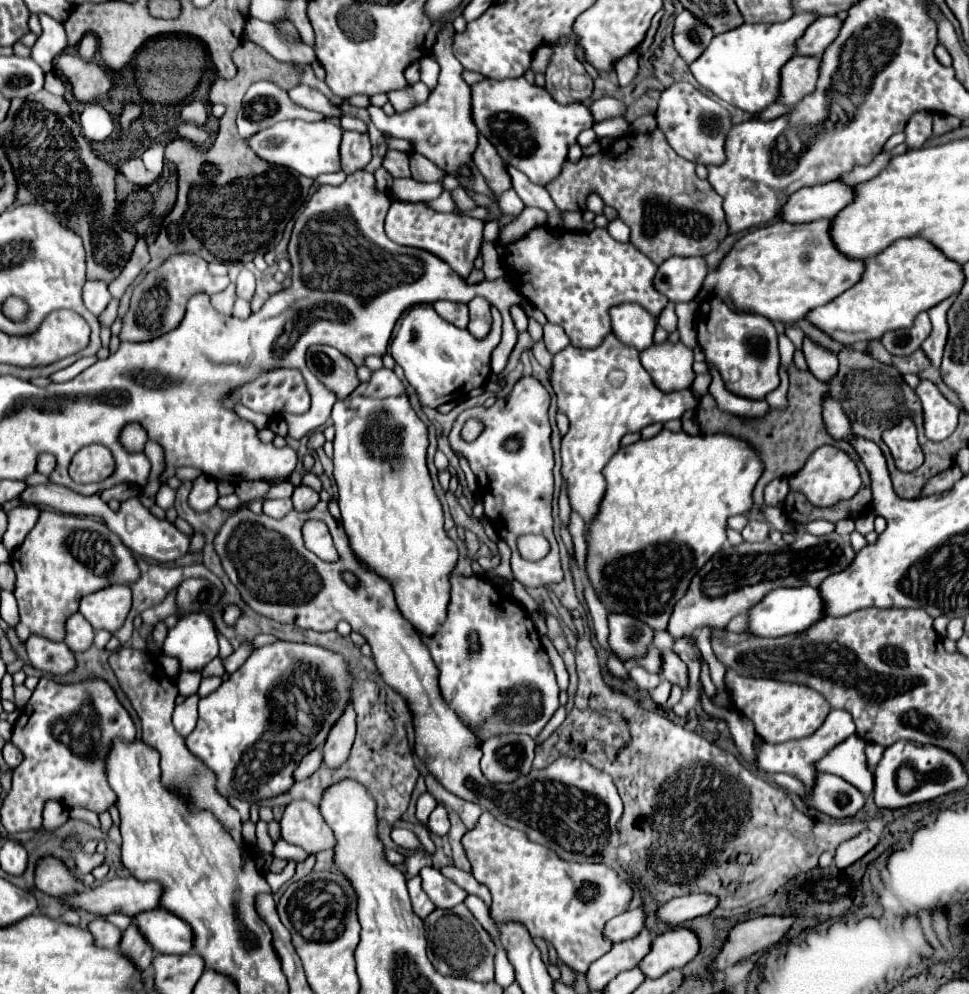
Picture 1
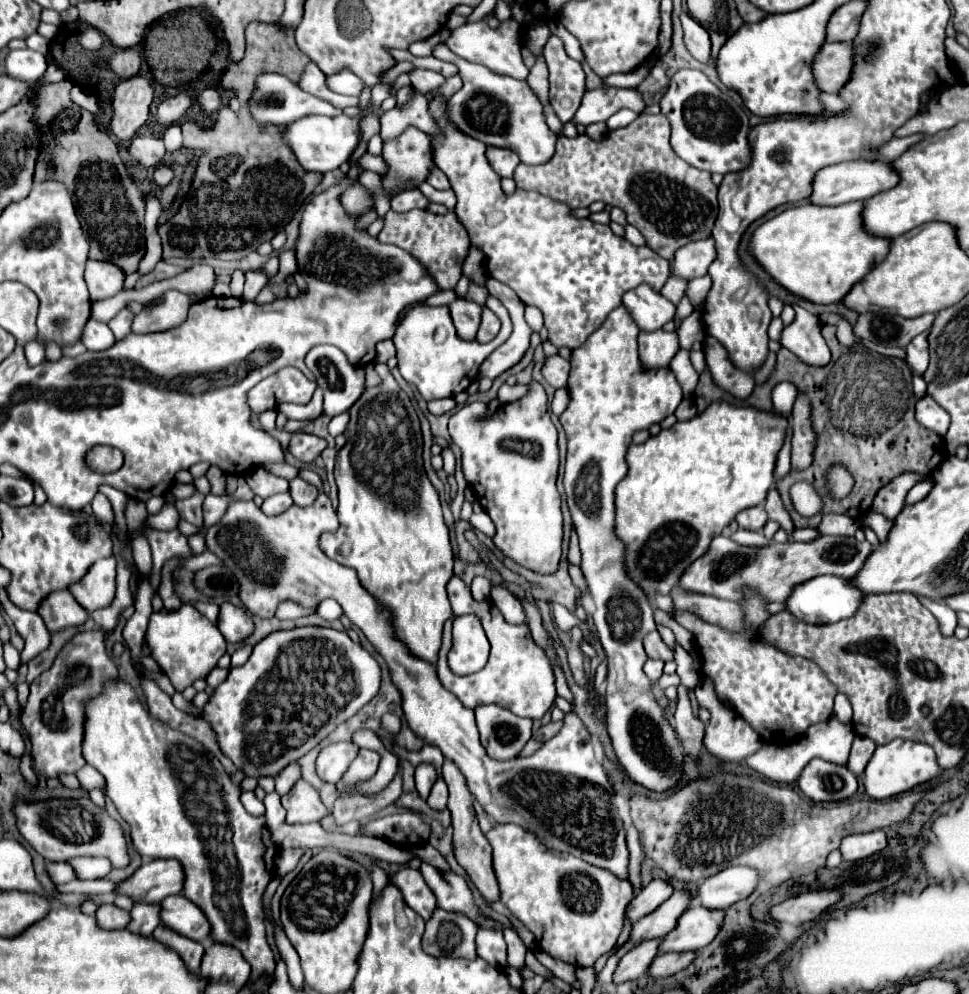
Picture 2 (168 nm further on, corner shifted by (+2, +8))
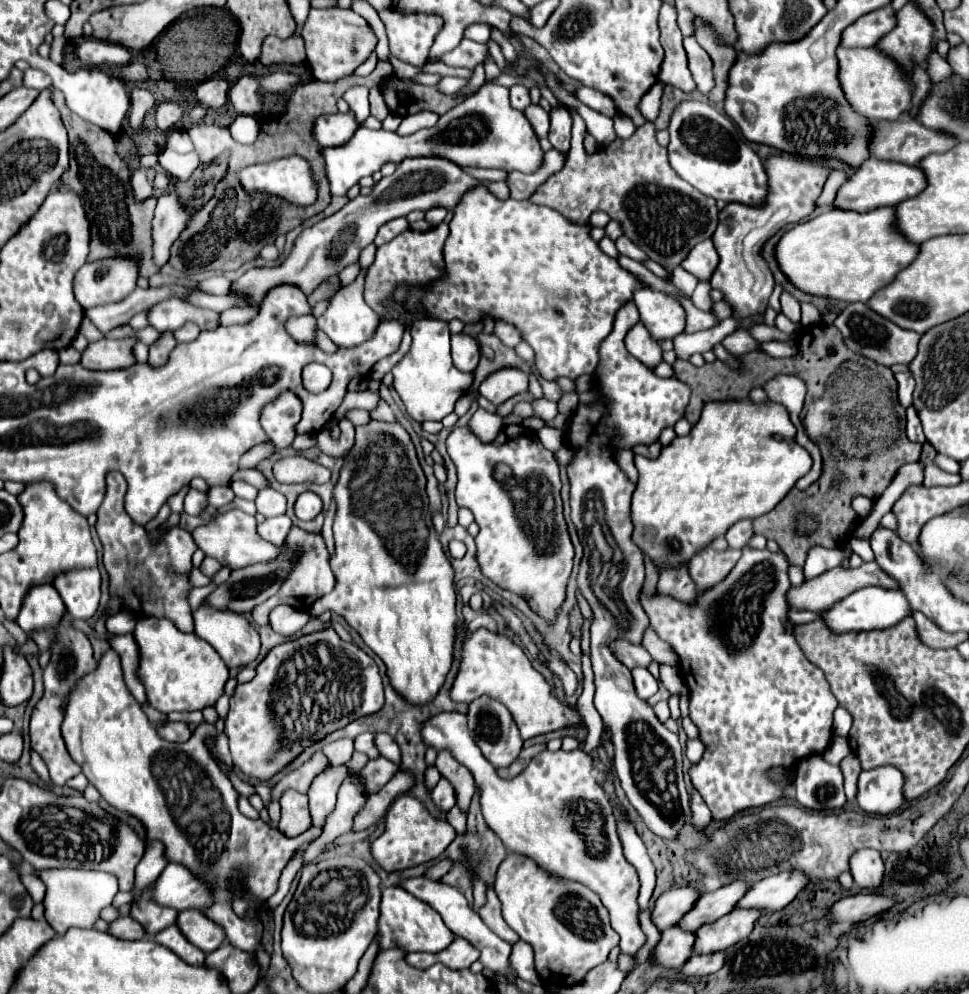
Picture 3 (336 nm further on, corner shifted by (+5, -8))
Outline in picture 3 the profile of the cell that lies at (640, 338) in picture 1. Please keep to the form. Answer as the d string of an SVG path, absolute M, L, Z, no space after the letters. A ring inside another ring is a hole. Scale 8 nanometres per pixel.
M642 288L634 292L634 302L640 310L642 324L656 340L674 338L686 328L684 306L664 292Z

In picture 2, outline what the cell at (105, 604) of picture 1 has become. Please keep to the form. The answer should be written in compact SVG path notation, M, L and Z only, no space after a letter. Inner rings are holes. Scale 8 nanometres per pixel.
M111 556L95 562L89 572L81 578L81 582L75 582L69 590L87 612L107 608L113 602L117 590L115 558Z

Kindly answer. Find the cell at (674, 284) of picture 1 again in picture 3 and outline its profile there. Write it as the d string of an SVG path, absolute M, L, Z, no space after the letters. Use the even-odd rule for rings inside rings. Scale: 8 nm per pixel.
M712 238L710 240L704 240L702 244L696 244L690 254L686 256L686 260L682 262L682 266L696 274L700 280L710 280L712 272L716 270L718 266L718 252L714 248L714 242Z

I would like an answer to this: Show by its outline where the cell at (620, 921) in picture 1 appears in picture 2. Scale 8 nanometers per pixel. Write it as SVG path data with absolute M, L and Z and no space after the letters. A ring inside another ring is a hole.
M651 880L627 906L627 918L631 922L647 916L657 906L661 906L669 896L673 894L673 888L665 880Z

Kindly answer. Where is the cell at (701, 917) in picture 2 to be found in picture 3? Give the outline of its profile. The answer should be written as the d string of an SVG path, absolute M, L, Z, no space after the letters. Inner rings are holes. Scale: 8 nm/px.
M738 908L738 910L722 916L716 922L704 924L696 932L694 954L700 954L700 952L712 954L712 952L720 952L720 950L726 950L726 948L738 944L752 932L754 924L764 914L770 914L770 912L760 910L760 908Z

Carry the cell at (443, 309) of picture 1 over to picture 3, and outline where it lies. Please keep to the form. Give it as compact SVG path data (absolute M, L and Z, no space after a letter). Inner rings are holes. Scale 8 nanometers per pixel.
M454 334L452 336L452 360L458 370L472 372L480 360L476 340L466 334Z

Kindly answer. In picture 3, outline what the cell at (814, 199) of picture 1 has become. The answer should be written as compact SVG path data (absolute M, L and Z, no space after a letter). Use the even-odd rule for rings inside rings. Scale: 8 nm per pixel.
M872 156L860 166L860 170L846 184L840 186L834 206L856 210L856 212L866 212L878 206L896 206L908 198L918 196L924 188L926 188L926 176L918 166L908 166L908 164L894 162L894 160L878 160Z

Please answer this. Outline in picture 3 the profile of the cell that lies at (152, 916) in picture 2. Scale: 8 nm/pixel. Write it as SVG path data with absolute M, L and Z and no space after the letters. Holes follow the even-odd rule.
M140 898L138 902L132 904L130 916L132 916L134 920L138 920L138 922L146 928L146 936L152 938L152 936L158 934L162 928L168 928L168 926L176 924L178 910L160 906L160 904L156 904L154 900L150 900L150 898Z

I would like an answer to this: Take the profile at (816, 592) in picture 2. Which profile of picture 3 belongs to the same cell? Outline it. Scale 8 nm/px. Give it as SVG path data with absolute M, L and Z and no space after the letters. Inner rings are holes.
M862 588L850 596L846 596L842 602L832 604L822 620L832 628L834 632L860 632L860 630L878 630L878 628L890 628L910 616L910 604L906 596L900 590L886 590L886 588Z

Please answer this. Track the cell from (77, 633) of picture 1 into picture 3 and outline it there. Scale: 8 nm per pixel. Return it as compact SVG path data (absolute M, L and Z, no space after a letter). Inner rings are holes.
M40 584L26 594L26 602L22 602L16 622L24 632L44 630L58 624L64 612L64 602L52 584Z

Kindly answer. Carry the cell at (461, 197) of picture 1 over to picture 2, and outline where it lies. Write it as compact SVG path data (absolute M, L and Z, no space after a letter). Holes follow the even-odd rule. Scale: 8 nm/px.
M423 182L419 186L419 190L431 200L431 202L437 202L437 204L445 204L449 210L455 208L455 192L449 188L449 190L435 190L433 186L429 186L427 182Z

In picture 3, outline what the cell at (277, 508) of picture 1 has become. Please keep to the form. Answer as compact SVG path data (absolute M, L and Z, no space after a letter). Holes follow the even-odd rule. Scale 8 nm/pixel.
M276 516L276 518L268 518L266 522L262 522L258 526L258 534L266 542L272 542L274 546L282 546L290 528L292 528L292 522L288 516Z

